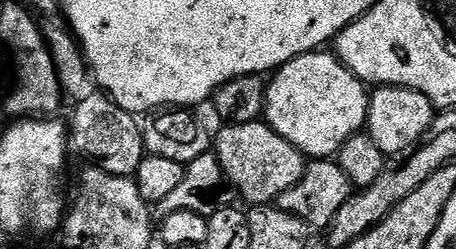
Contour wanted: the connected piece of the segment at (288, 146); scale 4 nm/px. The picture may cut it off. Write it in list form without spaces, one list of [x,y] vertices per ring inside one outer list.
[[[257,121],[254,123],[233,123],[231,125],[221,126],[221,131],[218,130],[214,135],[214,154],[216,156],[216,160],[222,165],[222,169],[224,170],[224,178],[227,180],[229,184],[234,188],[235,194],[237,196],[240,195],[242,198],[248,202],[248,205],[272,205],[275,204],[275,201],[279,195],[282,193],[286,193],[286,189],[290,189],[294,185],[298,185],[298,181],[302,181],[302,177],[304,176],[304,169],[306,166],[306,157],[303,153],[300,152],[299,149],[295,147],[293,143],[290,141],[286,141],[280,134],[274,130],[273,127],[269,127],[267,122]]]

